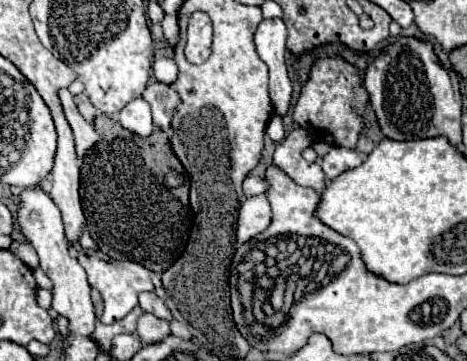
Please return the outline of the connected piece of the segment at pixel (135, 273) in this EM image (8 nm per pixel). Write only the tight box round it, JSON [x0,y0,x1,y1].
[70,242,154,324]

